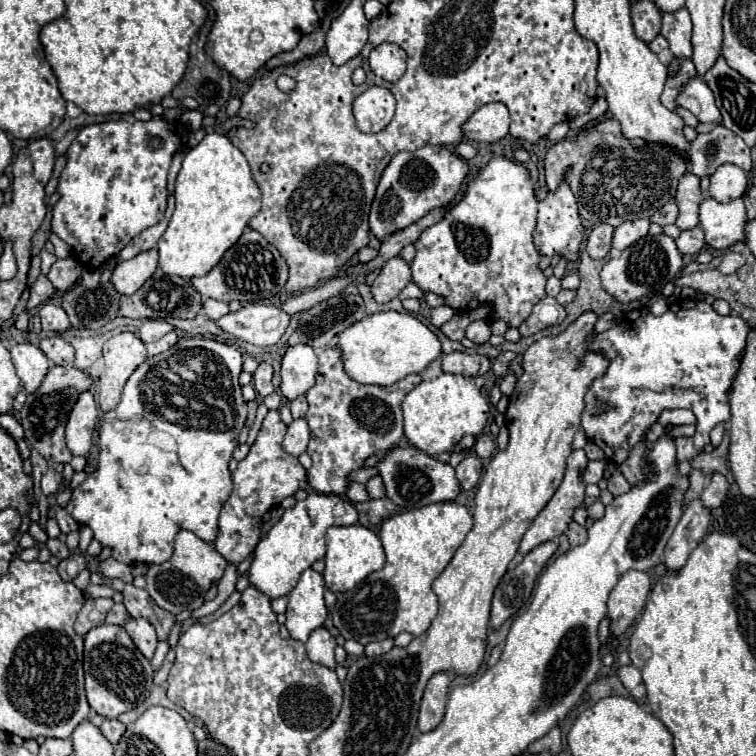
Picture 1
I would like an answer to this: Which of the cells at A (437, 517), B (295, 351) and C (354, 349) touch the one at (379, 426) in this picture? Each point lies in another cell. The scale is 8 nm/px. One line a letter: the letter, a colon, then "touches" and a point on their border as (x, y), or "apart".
A: apart
B: touches (315, 373)
C: touches (367, 383)

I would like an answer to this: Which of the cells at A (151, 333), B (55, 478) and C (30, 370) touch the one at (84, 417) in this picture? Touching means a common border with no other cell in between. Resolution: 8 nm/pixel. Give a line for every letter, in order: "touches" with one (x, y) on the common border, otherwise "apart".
A: apart
B: apart
C: apart

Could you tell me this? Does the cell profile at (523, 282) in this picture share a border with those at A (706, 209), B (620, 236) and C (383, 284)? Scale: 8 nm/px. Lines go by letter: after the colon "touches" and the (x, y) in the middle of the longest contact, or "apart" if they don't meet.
A: apart
B: apart
C: touches (411, 272)

